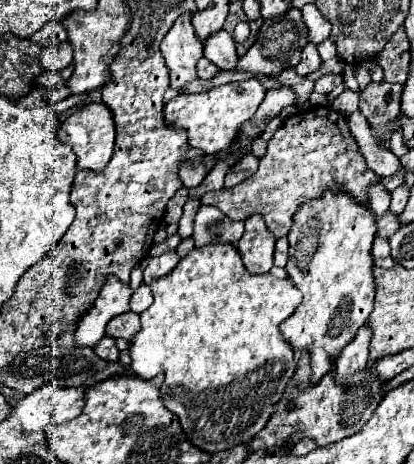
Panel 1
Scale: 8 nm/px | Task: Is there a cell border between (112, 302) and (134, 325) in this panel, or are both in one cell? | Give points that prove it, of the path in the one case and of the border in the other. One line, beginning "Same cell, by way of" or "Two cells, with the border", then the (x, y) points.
Two cells, with the border (105, 336), (105, 330), (108, 321), (110, 321), (112, 317), (116, 317), (116, 315), (122, 315), (122, 313), (127, 313), (131, 310)

